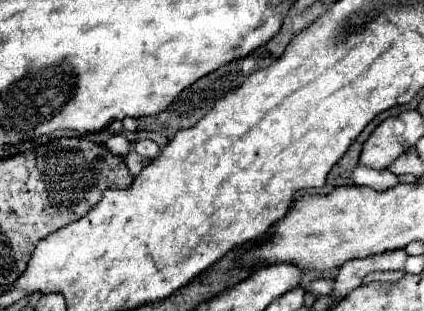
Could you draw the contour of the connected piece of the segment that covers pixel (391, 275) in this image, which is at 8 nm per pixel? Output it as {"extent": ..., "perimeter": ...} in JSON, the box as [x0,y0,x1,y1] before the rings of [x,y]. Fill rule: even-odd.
{"extent":[363,270,405,284],"perimeter":[[[397,270],[397,272],[371,272],[371,274],[367,274],[363,278],[363,284],[375,282],[375,280],[381,280],[381,282],[397,282],[403,276],[405,276],[405,270]]]}

